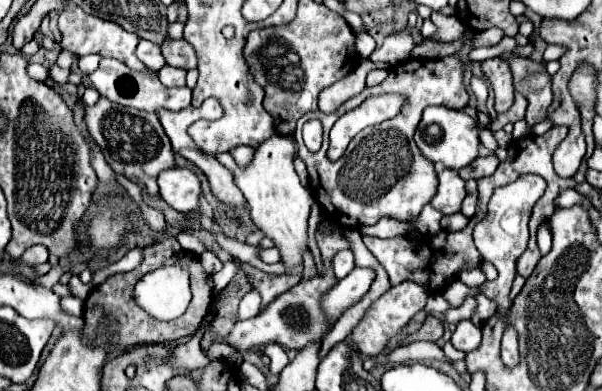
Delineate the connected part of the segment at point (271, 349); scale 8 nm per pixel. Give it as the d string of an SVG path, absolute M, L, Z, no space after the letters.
M265 345L261 351L263 351L263 355L267 355L267 357L271 359L271 363L269 363L269 371L271 371L273 375L279 375L281 369L289 363L287 353L283 351L281 345Z

